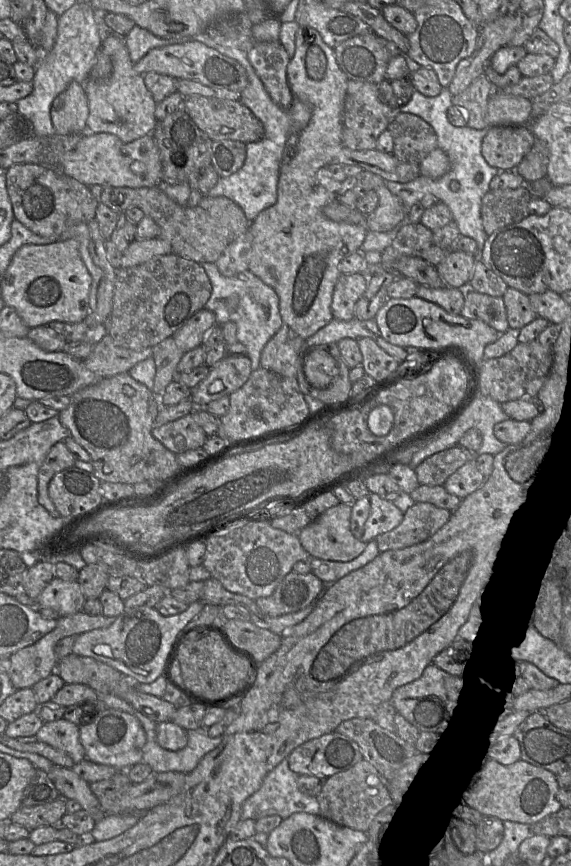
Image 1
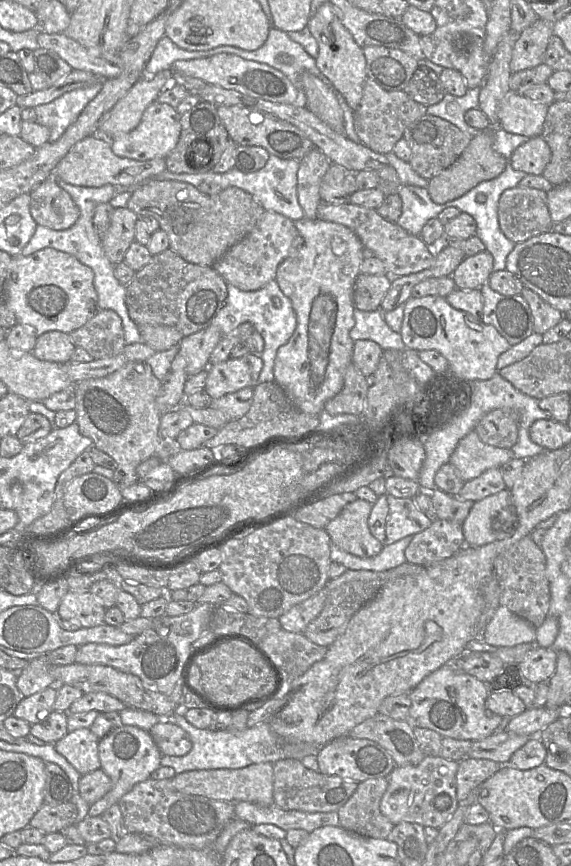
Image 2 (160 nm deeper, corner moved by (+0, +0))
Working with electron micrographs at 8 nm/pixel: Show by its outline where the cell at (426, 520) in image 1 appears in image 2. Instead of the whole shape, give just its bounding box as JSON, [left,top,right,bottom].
[405,518,465,566]

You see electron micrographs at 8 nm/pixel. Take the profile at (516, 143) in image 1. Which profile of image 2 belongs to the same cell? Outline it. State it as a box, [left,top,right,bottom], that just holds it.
[508,136,551,175]

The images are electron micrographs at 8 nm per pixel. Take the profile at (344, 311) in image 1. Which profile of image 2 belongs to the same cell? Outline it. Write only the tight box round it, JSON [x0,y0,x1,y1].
[353,273,392,312]

